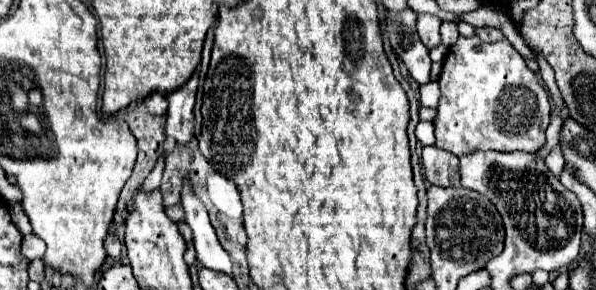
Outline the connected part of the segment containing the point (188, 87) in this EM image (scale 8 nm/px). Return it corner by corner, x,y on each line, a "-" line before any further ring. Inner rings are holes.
193,74
189,78
189,82
185,82
185,86
181,86
181,90
175,90
173,94
167,94
167,102
169,102
169,110
167,110
167,124
165,124
165,132
169,136
173,136
177,140
177,144
187,144
191,140
193,134
193,106
195,106
195,92
197,92
197,74

